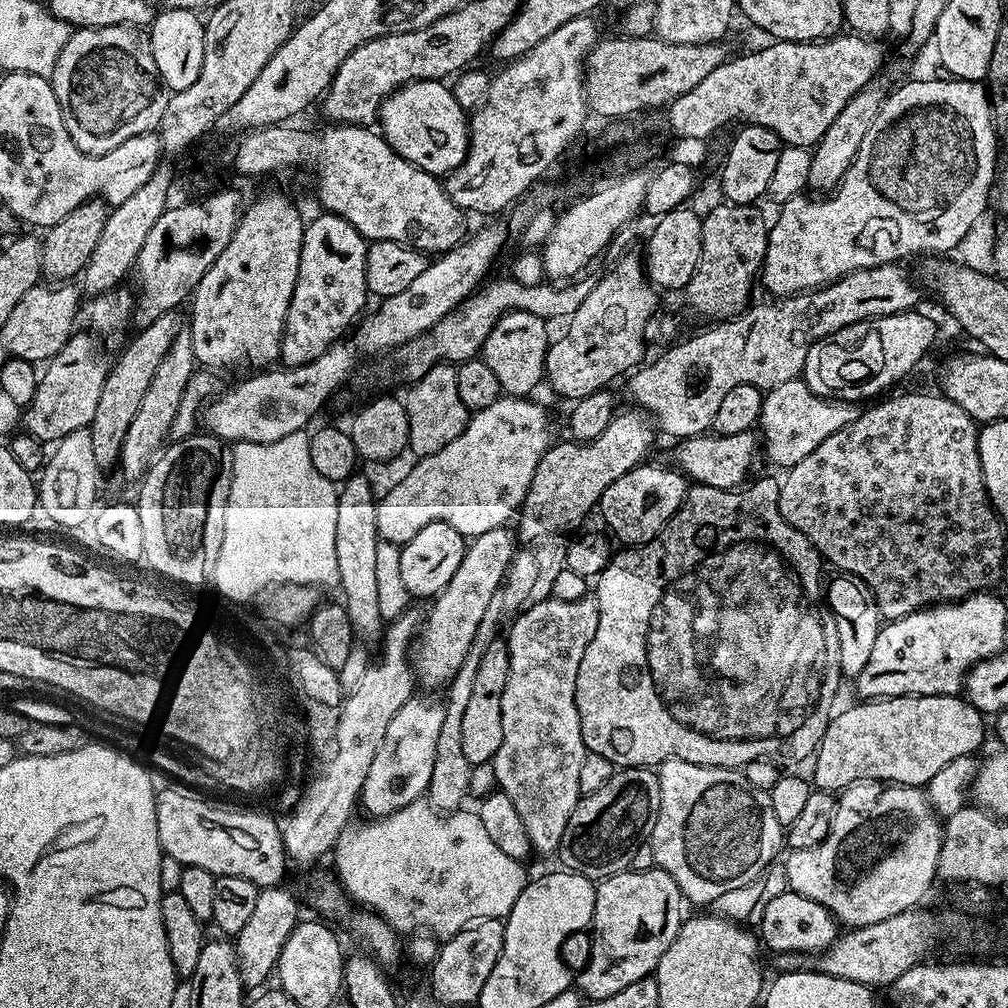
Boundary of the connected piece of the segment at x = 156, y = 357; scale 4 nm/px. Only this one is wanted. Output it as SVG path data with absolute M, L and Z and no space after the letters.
M179 311L167 312L156 318L154 322L143 325L138 330L140 332L119 356L114 368L107 371L98 407L89 424L92 434L92 448L101 463L113 457L115 459L121 451L129 426L139 411L142 398L144 398L144 394L155 376L161 359L184 327L184 321L180 315Z

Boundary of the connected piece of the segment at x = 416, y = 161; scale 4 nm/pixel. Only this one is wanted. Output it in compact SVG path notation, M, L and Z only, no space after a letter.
M414 80L399 88L381 104L378 117L384 141L399 156L437 178L454 171L466 158L469 127L469 117L455 100L453 89L438 80Z

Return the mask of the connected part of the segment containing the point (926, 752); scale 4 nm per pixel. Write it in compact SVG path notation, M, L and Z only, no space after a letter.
M960 694L955 696L889 696L887 700L870 700L856 703L860 704L846 709L845 712L838 713L839 711L837 711L829 719L828 725L826 726L826 734L820 739L820 747L814 753L816 765L812 768L813 777L811 776L811 779L819 791L836 794L850 787L851 784L859 784L862 780L875 780L886 784L904 784L908 788L927 786L930 778L934 778L934 774L938 774L938 770L950 766L950 762L954 762L954 758L962 758L963 756L979 753L980 743L984 740L985 717L969 700L965 700L963 695Z

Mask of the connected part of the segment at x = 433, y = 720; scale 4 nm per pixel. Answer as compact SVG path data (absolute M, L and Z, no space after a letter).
M413 698L397 710L394 718L390 718L390 726L386 726L380 749L370 762L363 787L362 806L364 804L366 811L373 812L373 817L389 816L429 791L444 710L443 703Z

